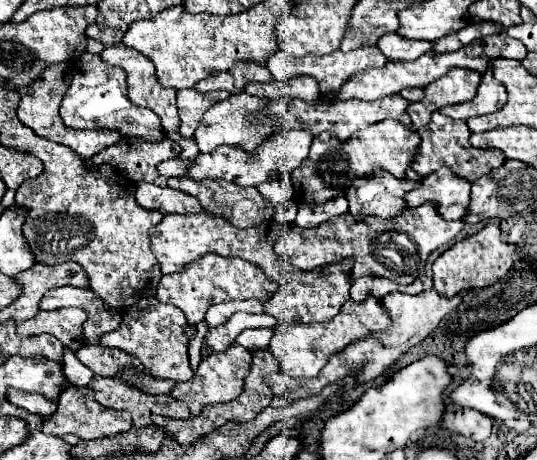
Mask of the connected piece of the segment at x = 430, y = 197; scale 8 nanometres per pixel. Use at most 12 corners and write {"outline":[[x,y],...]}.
{"outline":[[449,168],[423,178],[405,206],[433,202],[443,220],[459,220],[471,184]]}

